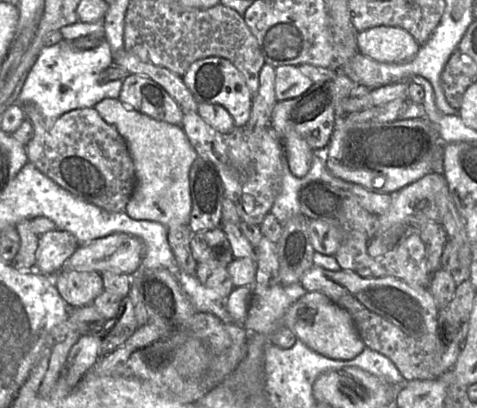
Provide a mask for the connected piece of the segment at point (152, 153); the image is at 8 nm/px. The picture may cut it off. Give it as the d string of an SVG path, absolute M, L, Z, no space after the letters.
M115 98L101 100L94 109L125 140L133 160L136 183L125 212L132 219L156 221L167 228L189 224L191 214L189 171L199 155L181 127L155 120Z

